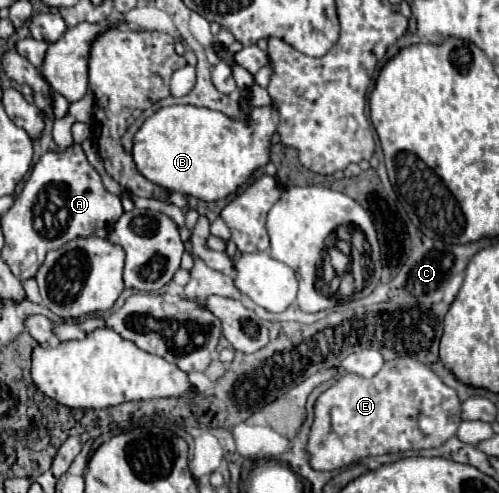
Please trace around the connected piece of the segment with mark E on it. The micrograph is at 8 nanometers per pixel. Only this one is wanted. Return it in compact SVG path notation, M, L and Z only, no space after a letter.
M393 359L383 365L383 369L371 377L359 377L353 373L345 373L335 385L323 391L315 401L315 421L307 439L307 455L309 465L317 471L333 471L345 465L355 463L363 457L393 453L393 451L409 451L409 449L431 449L443 445L449 437L457 433L461 423L461 401L457 391L447 387L427 365L417 363L417 359Z

